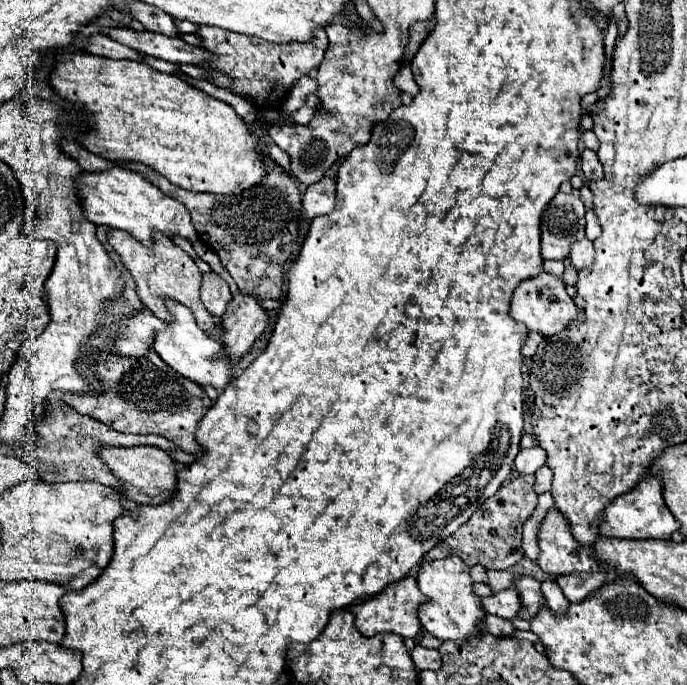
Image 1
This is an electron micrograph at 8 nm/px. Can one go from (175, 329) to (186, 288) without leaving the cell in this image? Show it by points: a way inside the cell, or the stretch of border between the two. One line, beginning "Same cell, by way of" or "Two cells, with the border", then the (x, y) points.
Two cells, with the border (164, 324), (171, 319), (170, 313), (167, 313), (167, 308), (164, 304), (165, 299), (169, 298), (187, 306), (194, 315), (196, 324), (204, 331)

